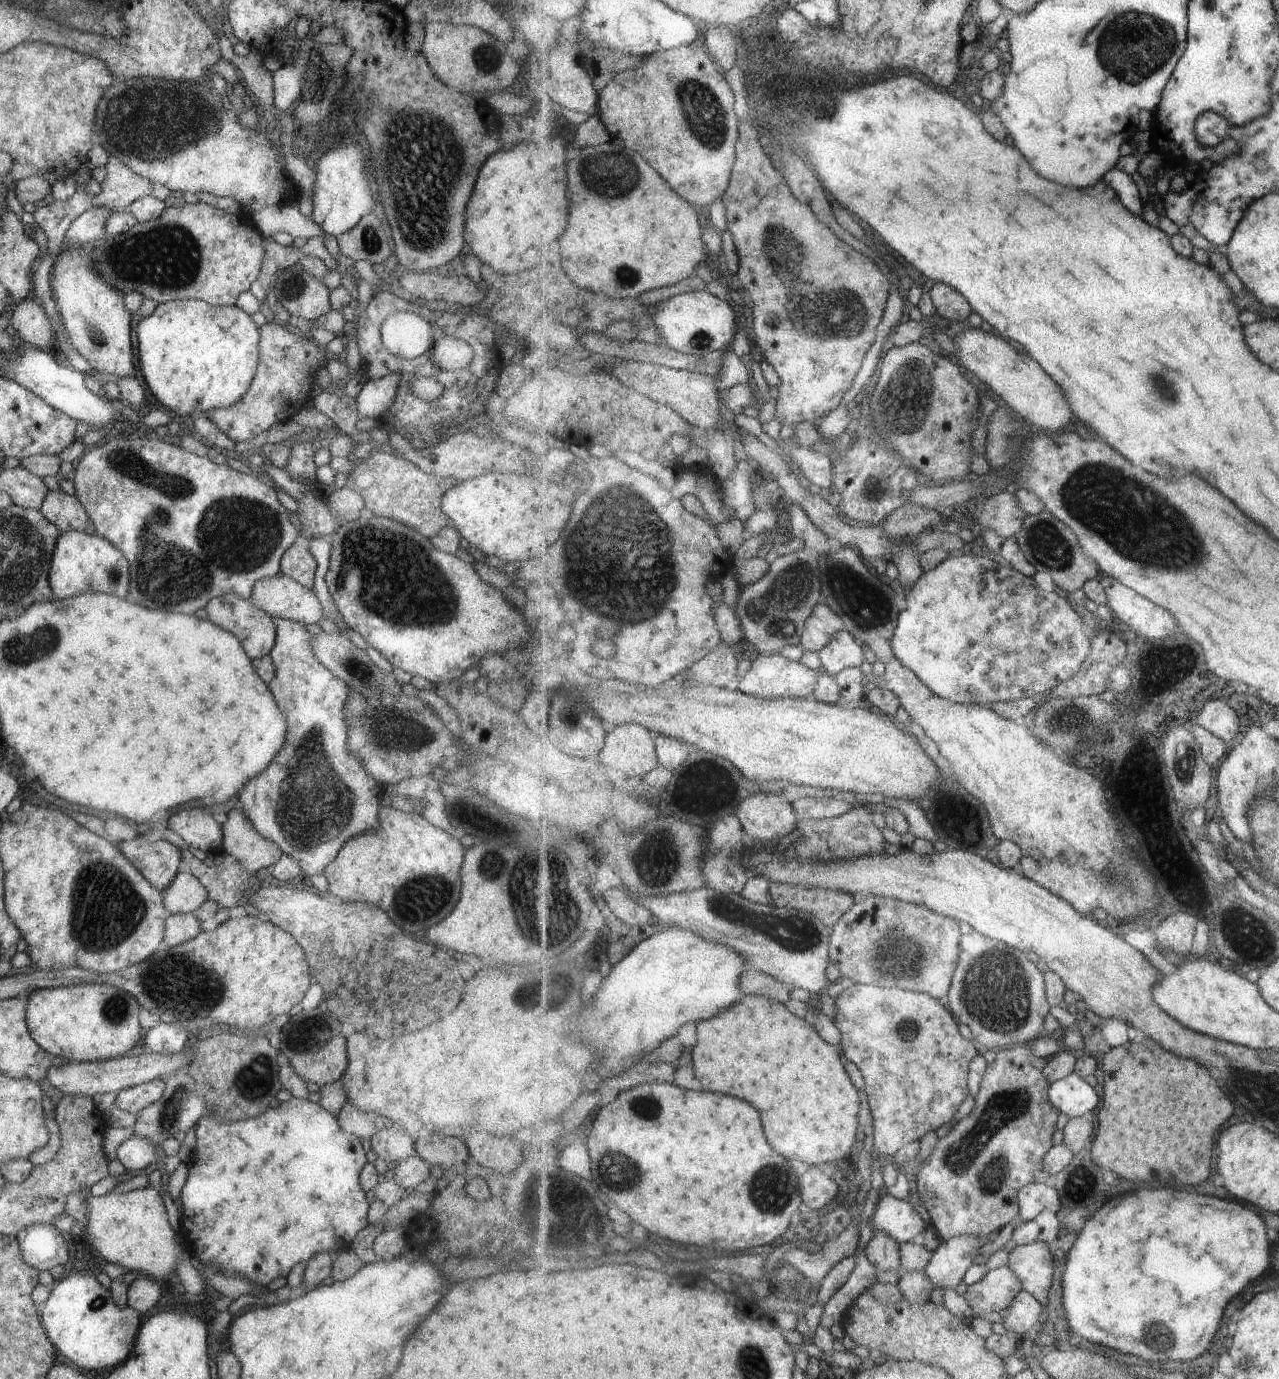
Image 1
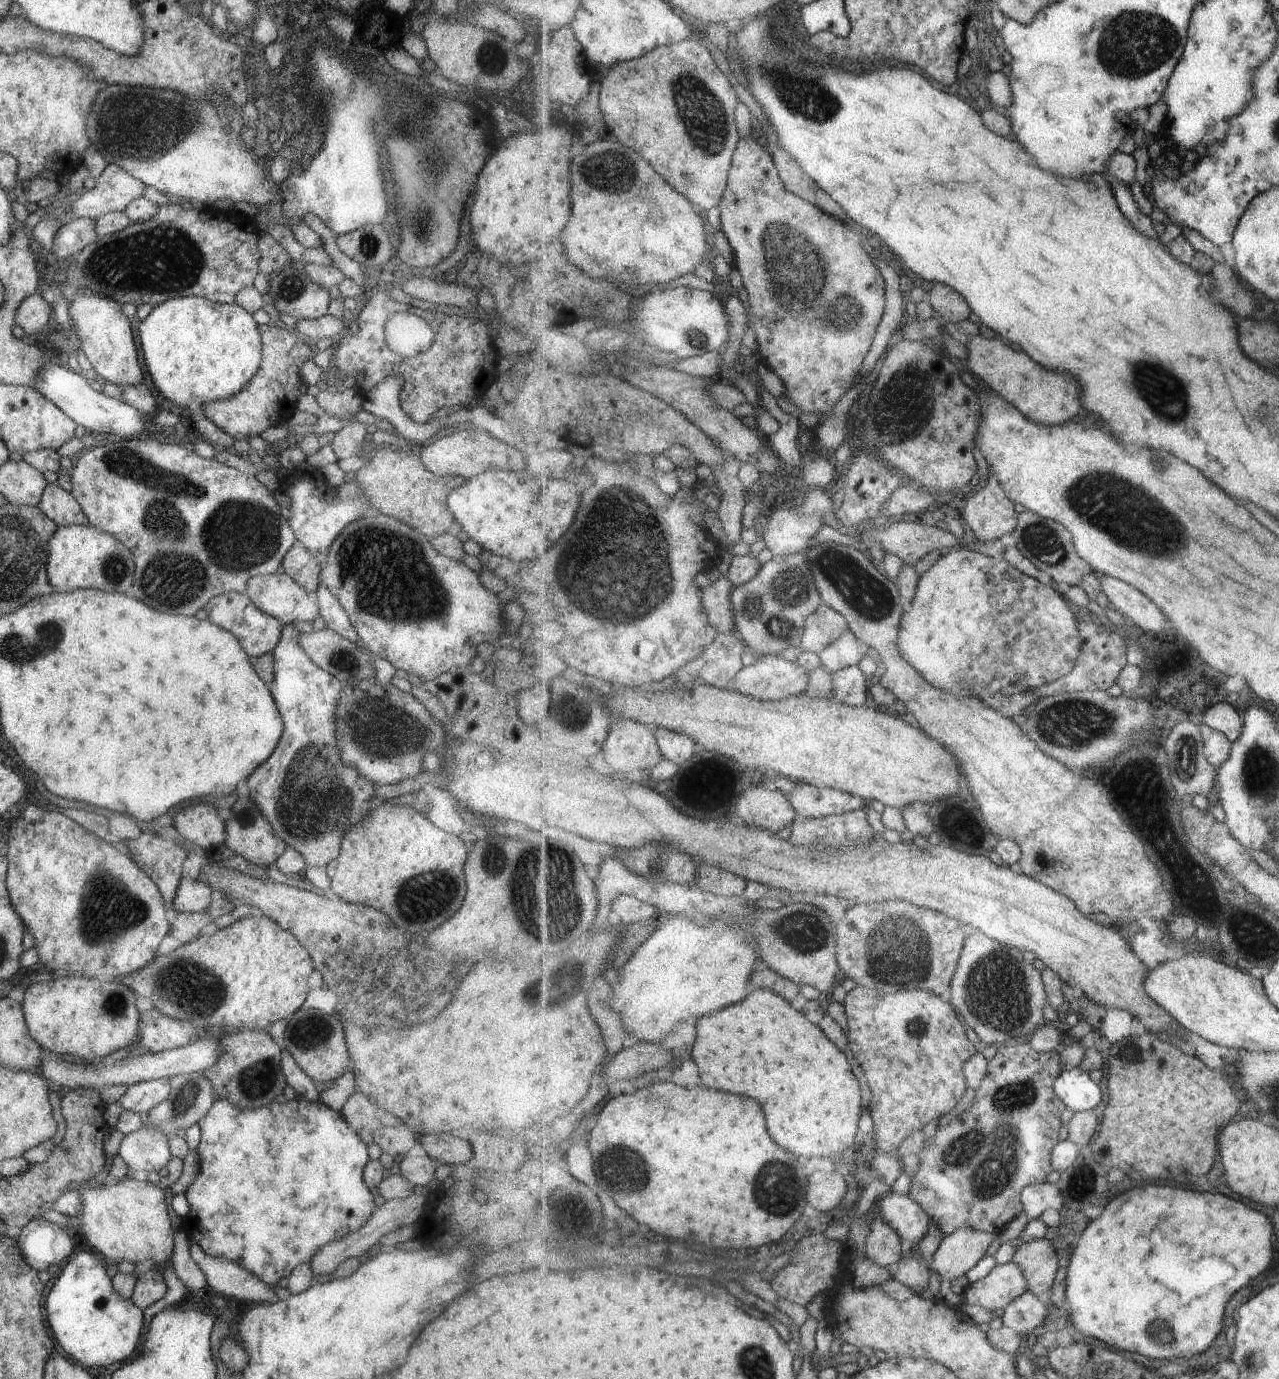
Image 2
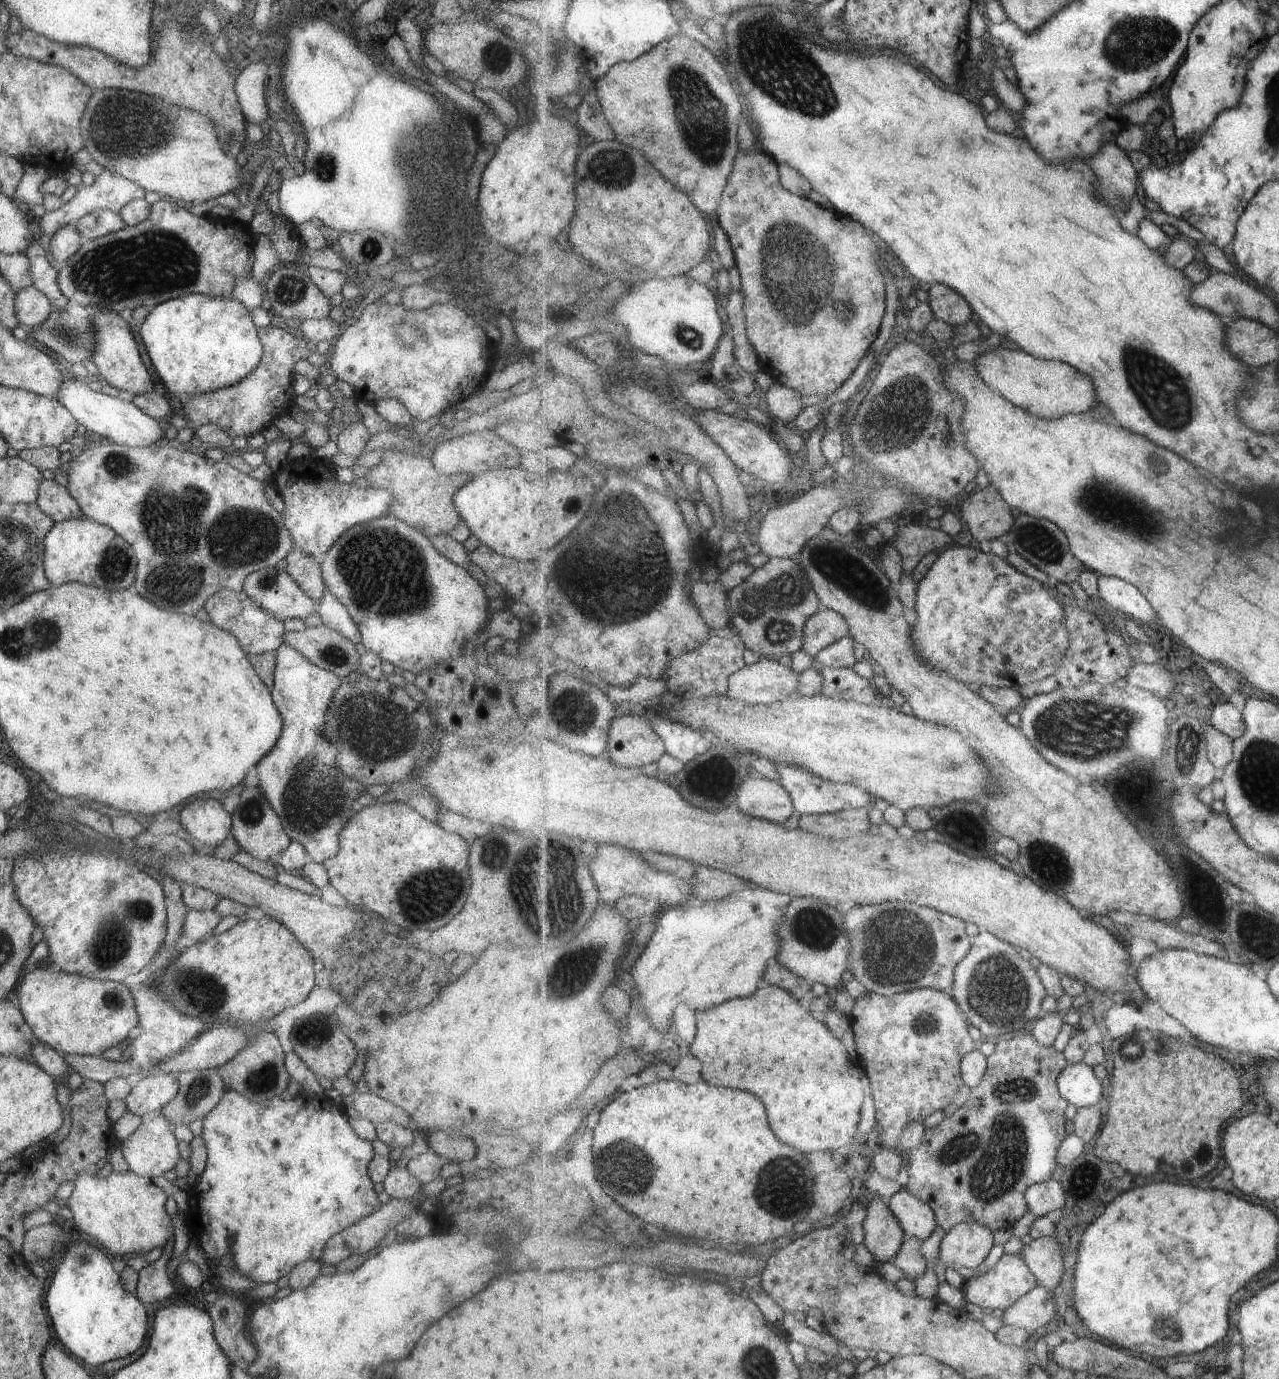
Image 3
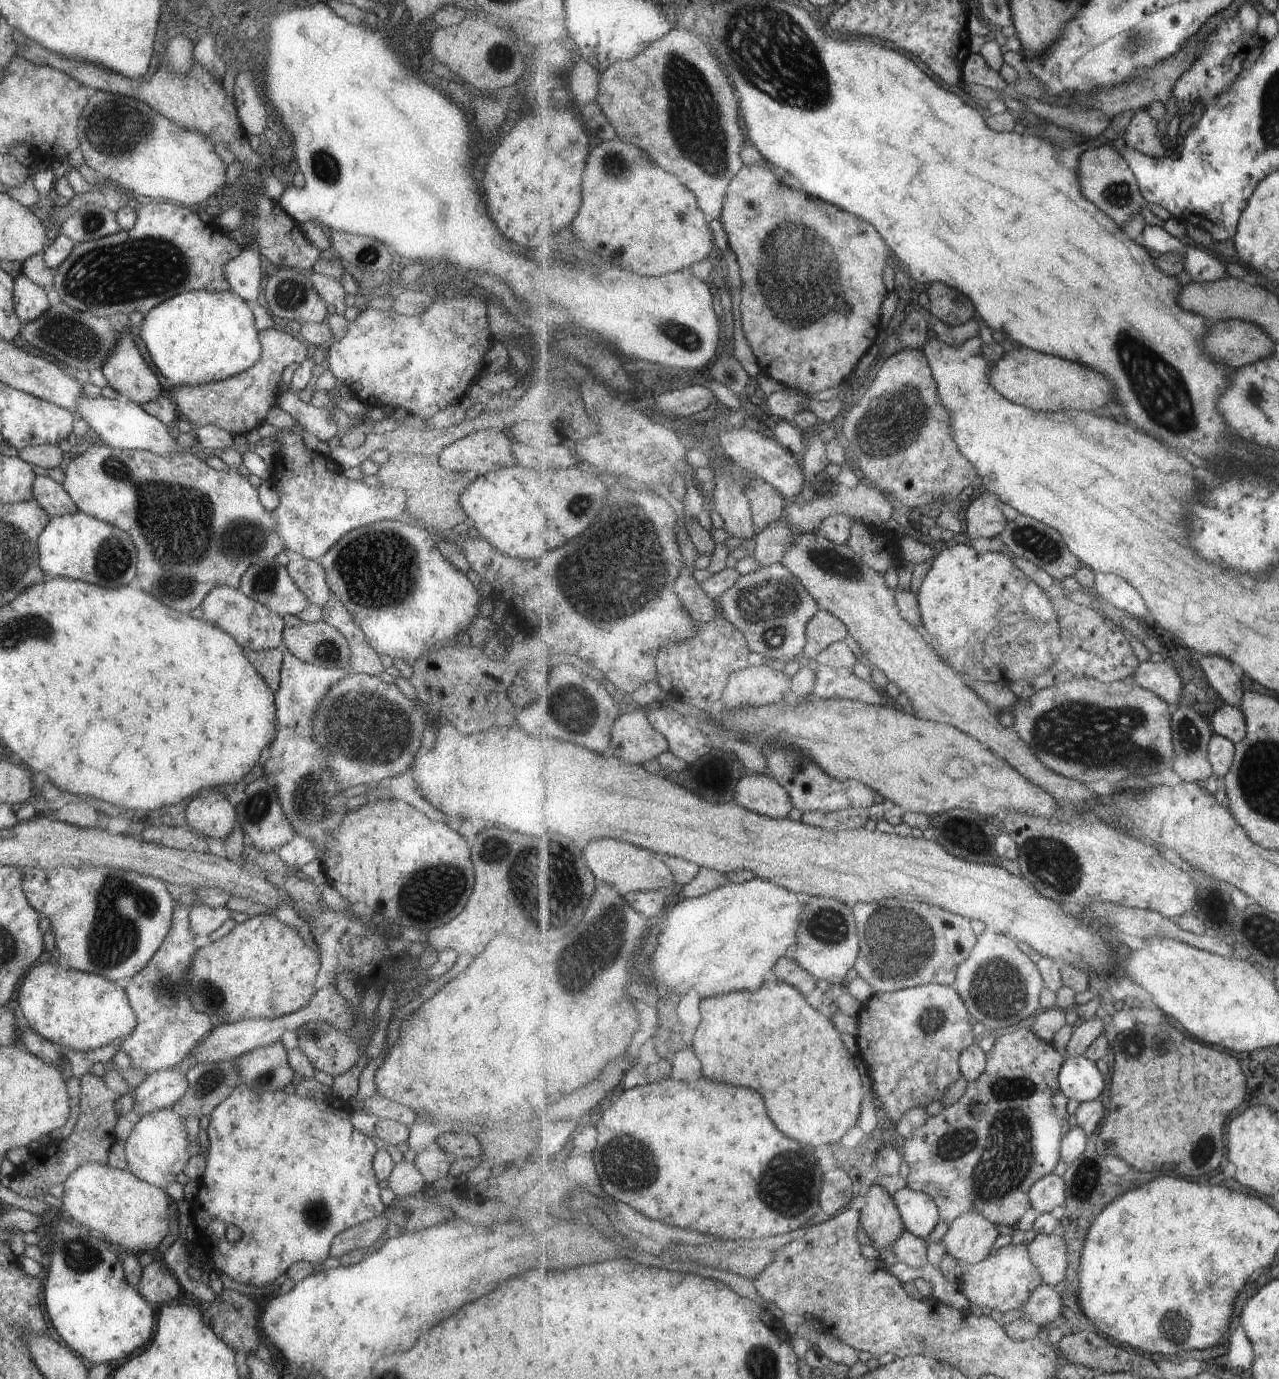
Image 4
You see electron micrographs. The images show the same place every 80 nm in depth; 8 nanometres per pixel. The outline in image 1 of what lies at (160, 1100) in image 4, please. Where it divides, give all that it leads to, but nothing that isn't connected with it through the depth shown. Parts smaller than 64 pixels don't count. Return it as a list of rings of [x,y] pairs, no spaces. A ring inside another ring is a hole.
[[[153,1079],[147,1083],[125,1088],[115,1096],[113,1107],[136,1115],[149,1104],[157,1102],[164,1088],[163,1079]]]

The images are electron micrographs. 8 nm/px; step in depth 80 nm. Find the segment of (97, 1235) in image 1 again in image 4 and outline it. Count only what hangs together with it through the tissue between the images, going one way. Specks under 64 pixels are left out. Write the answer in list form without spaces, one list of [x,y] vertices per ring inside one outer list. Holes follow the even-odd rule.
[[[85,1162],[62,1184],[61,1212],[66,1212],[80,1226],[103,1233],[114,1248],[121,1246],[126,1253],[138,1255],[154,1253],[169,1231],[168,1196],[164,1190],[135,1178],[128,1169],[118,1170],[107,1164]]]

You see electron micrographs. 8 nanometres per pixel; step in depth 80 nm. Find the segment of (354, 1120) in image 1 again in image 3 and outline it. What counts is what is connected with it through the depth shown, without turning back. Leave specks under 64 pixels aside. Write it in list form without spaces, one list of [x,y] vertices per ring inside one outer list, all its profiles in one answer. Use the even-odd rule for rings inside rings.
[[[355,1089],[355,1092],[342,1098],[341,1104],[349,1118],[367,1119],[373,1125],[379,1122],[393,1122],[399,1126],[411,1126],[411,1118],[405,1110],[368,1091],[363,1093]]]

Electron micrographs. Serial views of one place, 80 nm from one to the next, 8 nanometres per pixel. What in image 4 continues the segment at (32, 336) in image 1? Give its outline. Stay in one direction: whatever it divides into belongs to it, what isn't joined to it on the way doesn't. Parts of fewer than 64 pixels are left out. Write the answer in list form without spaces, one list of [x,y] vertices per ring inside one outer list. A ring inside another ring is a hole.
[[[17,274],[16,278],[12,279],[12,302],[15,310],[15,315],[21,322],[29,322],[33,318],[37,318],[39,314],[43,314],[49,307],[47,302],[47,290],[37,286],[27,280],[22,275]]]

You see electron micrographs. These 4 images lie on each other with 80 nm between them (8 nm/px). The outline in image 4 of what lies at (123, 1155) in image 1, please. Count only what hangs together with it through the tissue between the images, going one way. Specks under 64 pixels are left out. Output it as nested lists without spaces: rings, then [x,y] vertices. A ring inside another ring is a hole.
[[[170,1107],[157,1108],[140,1116],[124,1141],[126,1169],[143,1182],[165,1190],[165,1186],[175,1182],[175,1176],[183,1171],[189,1160],[187,1153],[185,1118],[181,1118]]]

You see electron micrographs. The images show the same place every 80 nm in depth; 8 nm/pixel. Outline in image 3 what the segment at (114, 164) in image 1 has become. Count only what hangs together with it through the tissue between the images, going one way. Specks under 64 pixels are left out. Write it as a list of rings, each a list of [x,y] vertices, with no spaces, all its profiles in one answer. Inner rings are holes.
[[[102,170],[99,176],[95,177],[95,182],[91,186],[76,187],[72,191],[71,198],[63,203],[62,206],[51,212],[45,213],[40,219],[36,221],[36,231],[40,235],[41,241],[46,241],[50,238],[59,228],[63,228],[67,224],[72,223],[77,218],[91,212],[91,210],[109,210],[115,213],[119,213],[119,210],[134,199],[141,199],[144,196],[144,191],[141,186],[137,186],[109,170]]]

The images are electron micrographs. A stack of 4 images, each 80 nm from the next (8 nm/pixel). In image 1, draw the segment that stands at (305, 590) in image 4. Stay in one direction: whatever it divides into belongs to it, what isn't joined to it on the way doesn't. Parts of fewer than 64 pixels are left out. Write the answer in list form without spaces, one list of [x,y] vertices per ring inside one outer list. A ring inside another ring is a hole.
[[[302,541],[291,544],[280,558],[280,571],[300,586],[313,589],[317,562]]]

